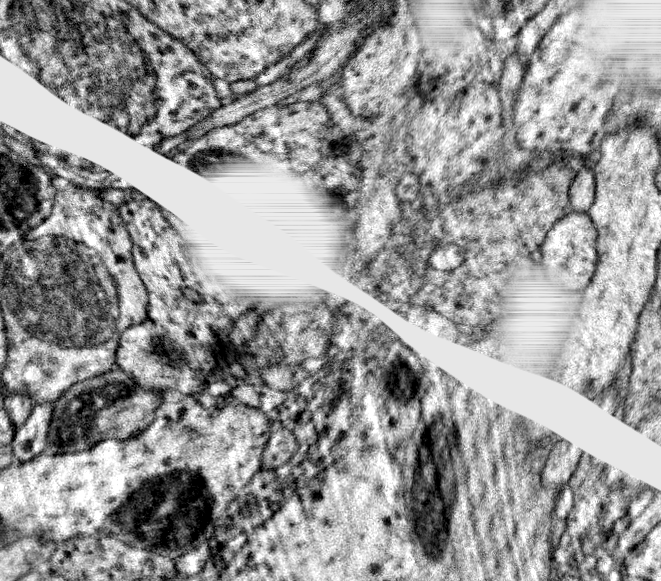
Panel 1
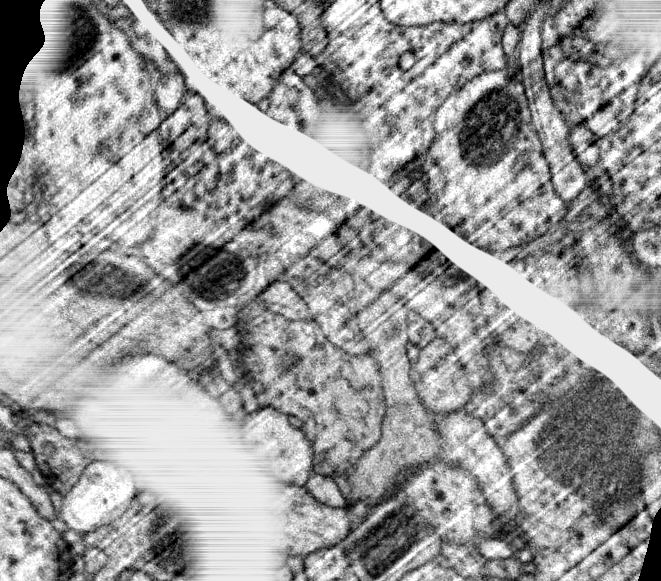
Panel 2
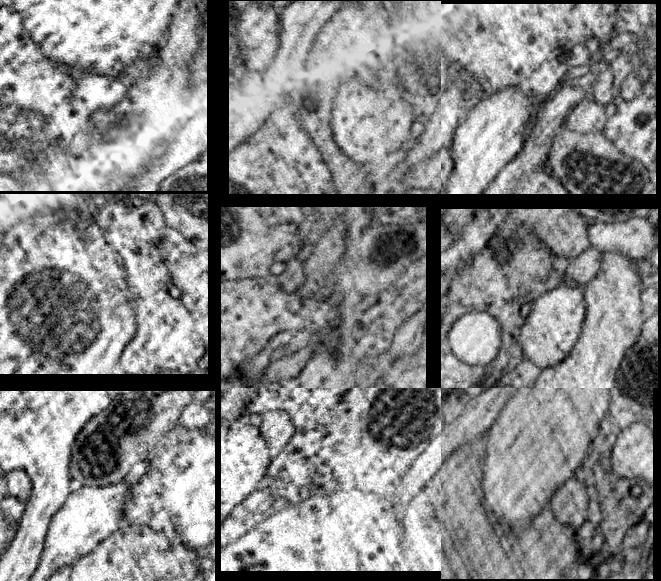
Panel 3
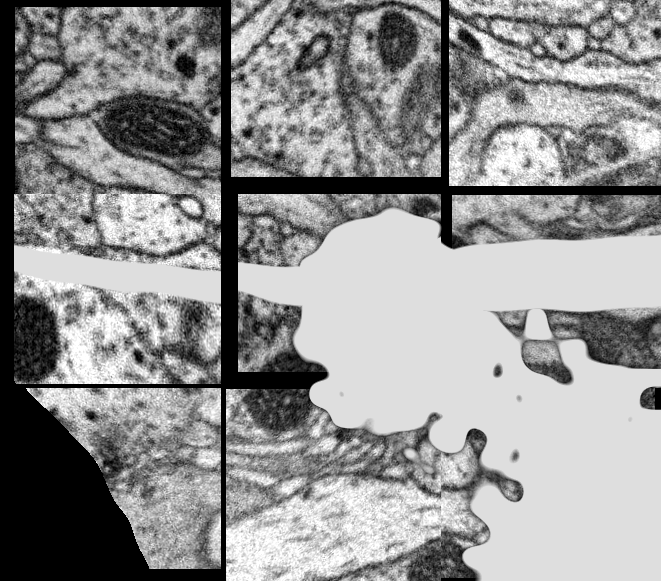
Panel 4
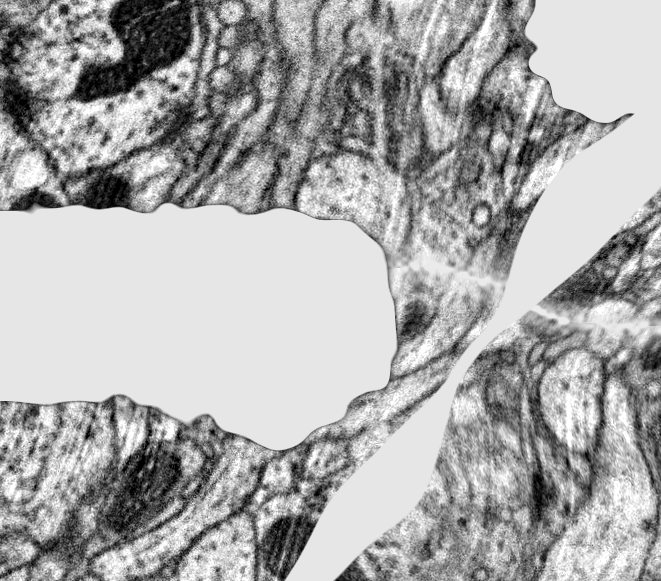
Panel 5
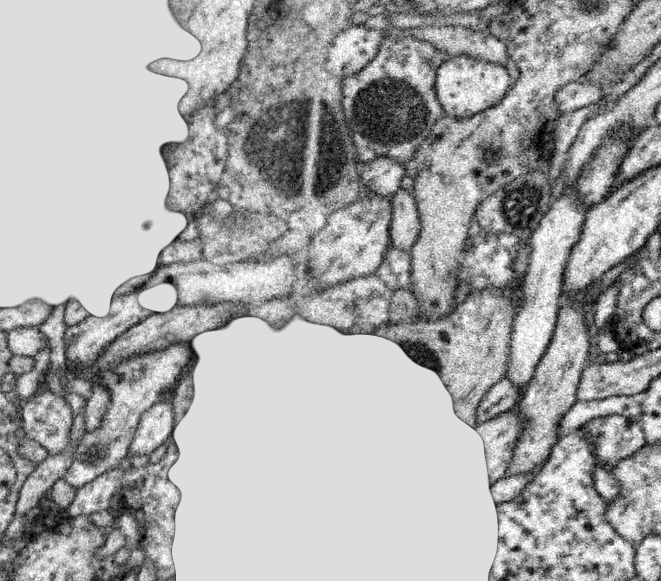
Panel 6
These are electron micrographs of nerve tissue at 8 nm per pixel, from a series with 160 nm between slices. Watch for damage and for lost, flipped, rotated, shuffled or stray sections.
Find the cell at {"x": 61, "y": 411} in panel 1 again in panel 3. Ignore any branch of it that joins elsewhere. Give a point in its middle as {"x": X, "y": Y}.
{"x": 133, "y": 427}

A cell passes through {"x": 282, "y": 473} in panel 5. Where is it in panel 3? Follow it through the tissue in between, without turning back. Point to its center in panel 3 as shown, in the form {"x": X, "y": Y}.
{"x": 276, "y": 427}

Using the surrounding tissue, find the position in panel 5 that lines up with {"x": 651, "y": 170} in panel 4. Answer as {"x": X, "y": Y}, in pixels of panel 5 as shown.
{"x": 397, "y": 57}

